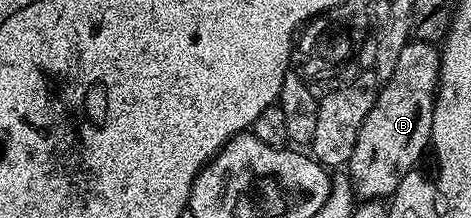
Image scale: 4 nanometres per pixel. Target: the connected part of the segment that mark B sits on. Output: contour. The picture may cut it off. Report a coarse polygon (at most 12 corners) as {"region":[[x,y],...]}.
{"region":[[410,40],[347,166],[389,199],[433,136],[436,44]]}

